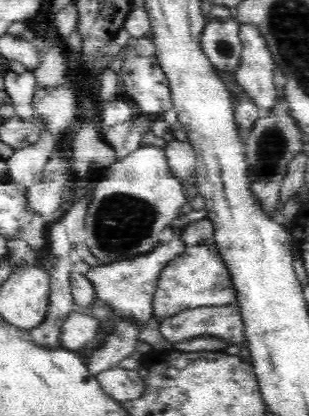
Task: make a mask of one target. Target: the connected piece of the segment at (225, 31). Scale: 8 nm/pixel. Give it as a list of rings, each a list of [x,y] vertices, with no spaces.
[[[235,17],[231,20],[209,20],[202,28],[198,46],[219,72],[234,73],[241,62],[240,26]]]

